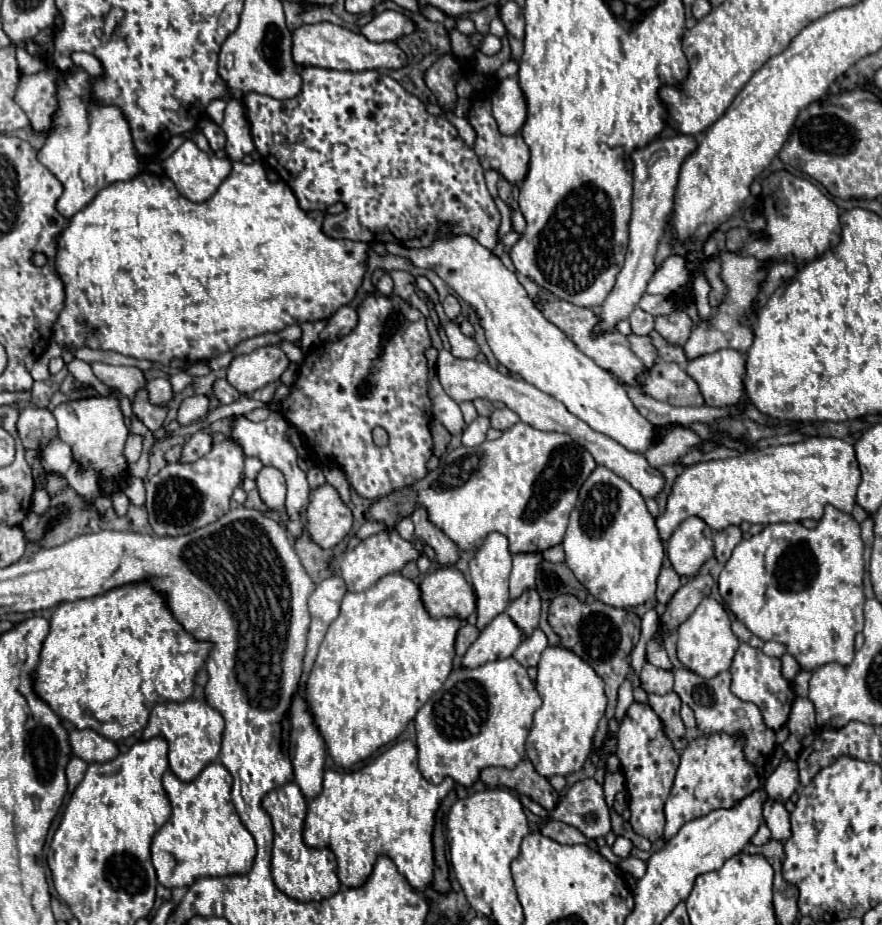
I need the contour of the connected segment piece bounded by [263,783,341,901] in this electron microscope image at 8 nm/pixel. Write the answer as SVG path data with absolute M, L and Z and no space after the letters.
M285 783L263 797L263 809L271 817L275 829L273 845L273 881L279 891L295 901L321 901L335 895L341 885L337 879L337 861L329 849L311 849L303 843L303 821L307 813L307 799L297 783Z

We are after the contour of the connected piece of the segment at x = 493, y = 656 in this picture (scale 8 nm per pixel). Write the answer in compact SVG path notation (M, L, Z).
M501 613L487 625L487 629L479 633L477 641L467 649L461 659L461 667L475 669L489 661L507 659L513 655L521 641L523 633L519 627L505 613Z

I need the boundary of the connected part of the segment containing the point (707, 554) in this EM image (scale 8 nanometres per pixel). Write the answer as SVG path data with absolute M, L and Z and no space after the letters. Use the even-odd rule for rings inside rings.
M689 517L673 531L667 543L667 557L679 577L695 577L701 565L713 557L711 537L713 531L699 517Z

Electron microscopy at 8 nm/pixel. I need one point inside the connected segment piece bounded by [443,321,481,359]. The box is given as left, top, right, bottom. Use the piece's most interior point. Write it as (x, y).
(464, 347)

